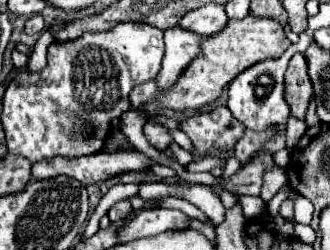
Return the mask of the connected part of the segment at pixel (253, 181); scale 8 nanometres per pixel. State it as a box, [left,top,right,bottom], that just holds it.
[222,152,276,196]

